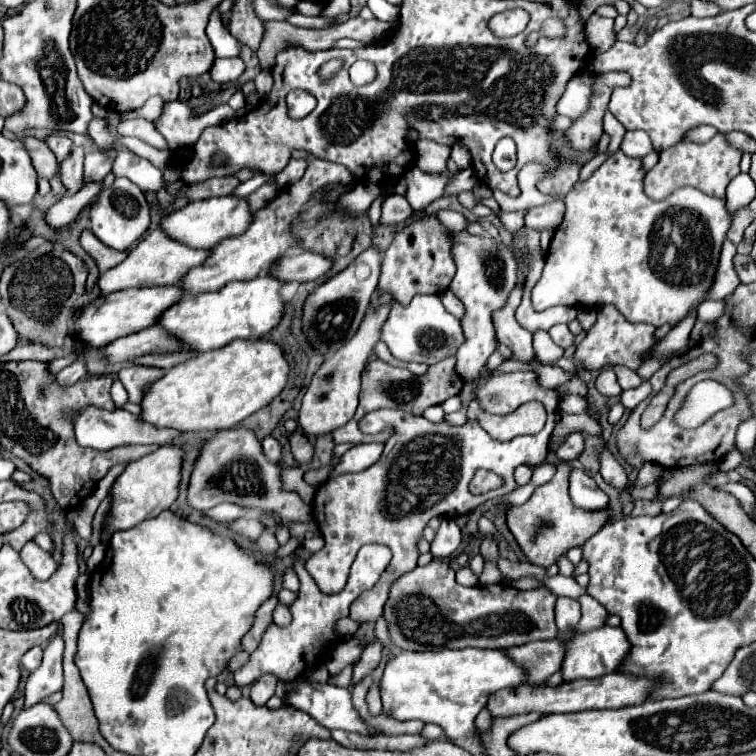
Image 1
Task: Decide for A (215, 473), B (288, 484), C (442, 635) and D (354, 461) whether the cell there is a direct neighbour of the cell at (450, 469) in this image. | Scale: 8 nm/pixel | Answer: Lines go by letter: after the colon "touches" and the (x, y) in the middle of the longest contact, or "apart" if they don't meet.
A: touches (312, 513)
B: touches (314, 494)
C: touches (391, 587)
D: touches (367, 467)

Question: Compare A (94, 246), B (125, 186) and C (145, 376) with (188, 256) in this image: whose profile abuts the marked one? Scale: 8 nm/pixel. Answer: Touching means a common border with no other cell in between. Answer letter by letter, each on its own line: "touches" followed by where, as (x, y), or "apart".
A: touches (115, 265)
B: touches (135, 243)
C: apart

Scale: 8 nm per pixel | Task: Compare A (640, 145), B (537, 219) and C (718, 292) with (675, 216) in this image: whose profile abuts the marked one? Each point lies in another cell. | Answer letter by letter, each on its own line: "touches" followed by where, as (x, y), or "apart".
A: touches (629, 155)
B: touches (563, 213)
C: touches (716, 268)

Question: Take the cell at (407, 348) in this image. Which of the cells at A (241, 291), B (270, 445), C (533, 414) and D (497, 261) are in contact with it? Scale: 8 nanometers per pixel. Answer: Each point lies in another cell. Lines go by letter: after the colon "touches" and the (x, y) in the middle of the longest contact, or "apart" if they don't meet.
A: apart
B: apart
C: apart
D: touches (464, 337)

